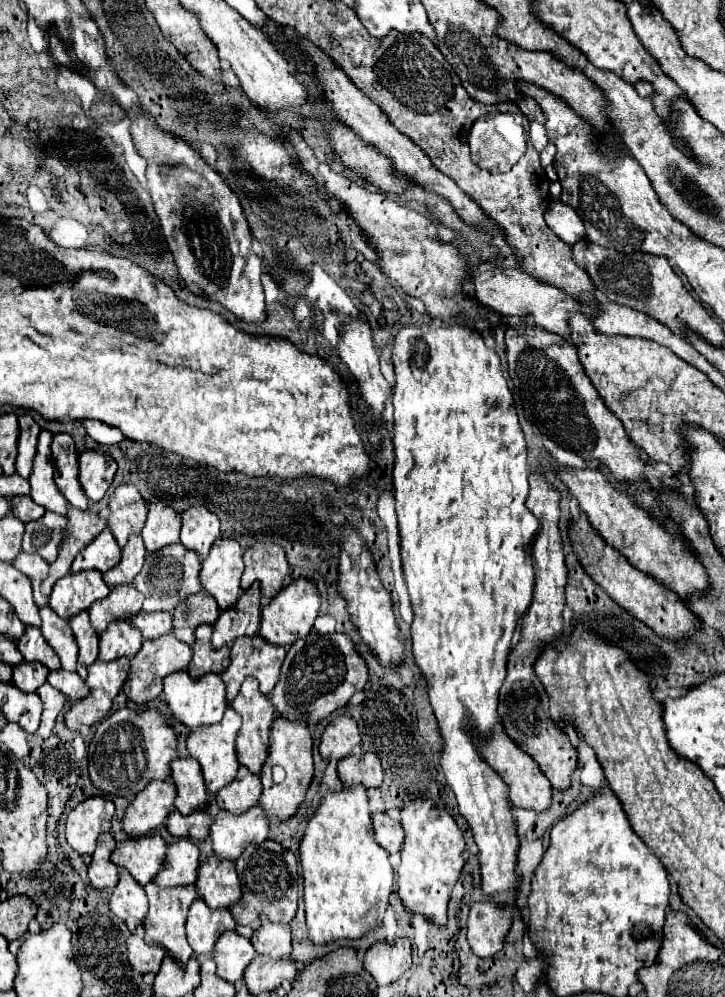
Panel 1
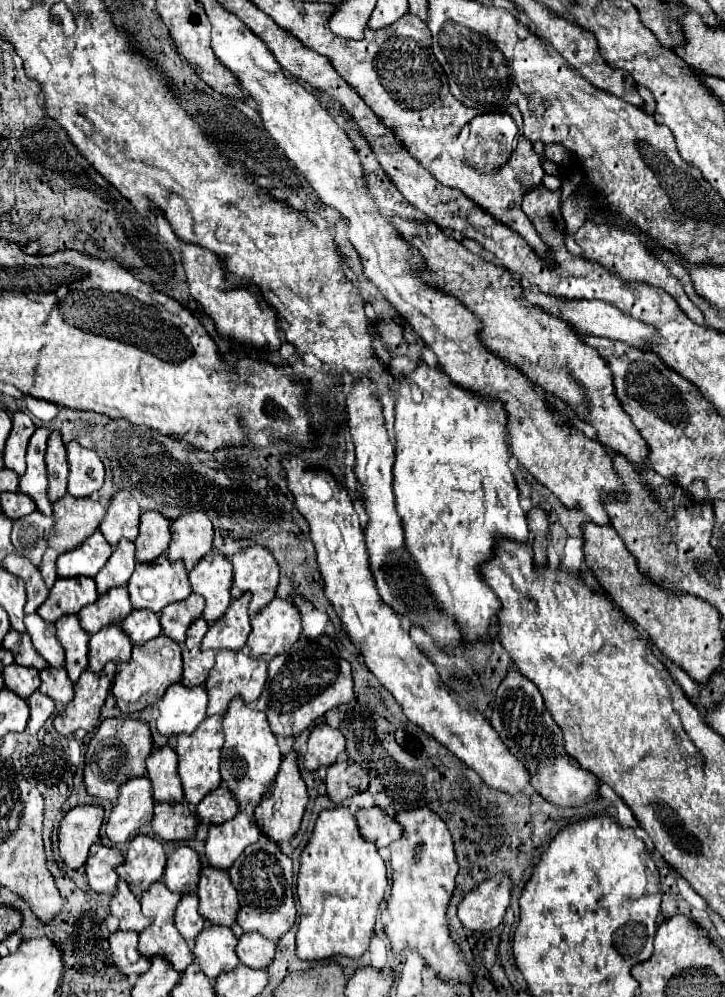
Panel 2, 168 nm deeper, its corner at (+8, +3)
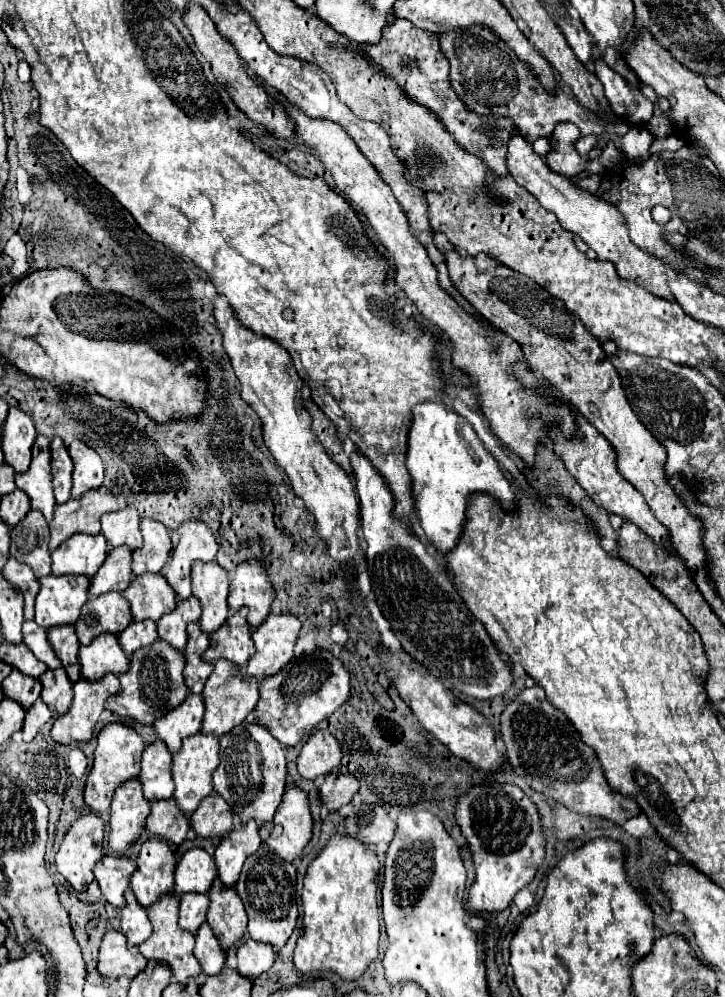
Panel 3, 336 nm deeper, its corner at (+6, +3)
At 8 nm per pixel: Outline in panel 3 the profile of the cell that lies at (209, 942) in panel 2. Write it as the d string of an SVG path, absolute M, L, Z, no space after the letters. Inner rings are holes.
M206 922L196 932L194 956L198 958L204 974L208 974L208 976L220 974L220 970L226 966L226 948L220 946L212 928Z

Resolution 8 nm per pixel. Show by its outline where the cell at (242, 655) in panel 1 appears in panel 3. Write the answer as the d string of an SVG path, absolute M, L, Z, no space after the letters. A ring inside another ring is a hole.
M218 660L214 664L214 672L208 676L208 680L204 684L202 698L206 704L202 730L206 734L222 736L222 734L230 732L234 726L242 724L246 720L246 716L256 708L256 702L260 698L258 678L248 678L248 674L244 674L244 668L232 666L228 660Z

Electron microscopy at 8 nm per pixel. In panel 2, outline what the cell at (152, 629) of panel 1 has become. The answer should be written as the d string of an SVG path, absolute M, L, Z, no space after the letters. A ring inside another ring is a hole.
M132 610L130 616L120 626L134 644L146 644L148 640L160 636L162 626L156 612L150 610Z

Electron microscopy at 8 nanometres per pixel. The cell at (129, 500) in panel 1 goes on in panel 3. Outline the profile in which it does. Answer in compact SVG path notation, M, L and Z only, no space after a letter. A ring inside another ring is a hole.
M126 506L122 510L110 512L102 516L102 534L108 540L110 548L116 546L130 546L140 548L142 546L142 534L140 534L140 516L134 506Z

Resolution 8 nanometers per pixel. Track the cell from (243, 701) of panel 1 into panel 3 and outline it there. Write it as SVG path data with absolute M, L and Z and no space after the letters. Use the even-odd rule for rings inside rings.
M244 722L220 738L220 766L212 776L214 790L226 798L244 824L248 820L270 822L286 786L286 756L280 742L264 726Z

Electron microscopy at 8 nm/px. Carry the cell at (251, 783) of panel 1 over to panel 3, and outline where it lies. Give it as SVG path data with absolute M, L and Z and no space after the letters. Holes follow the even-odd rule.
M216 792L200 802L192 812L190 824L202 838L220 838L232 830L232 808Z

